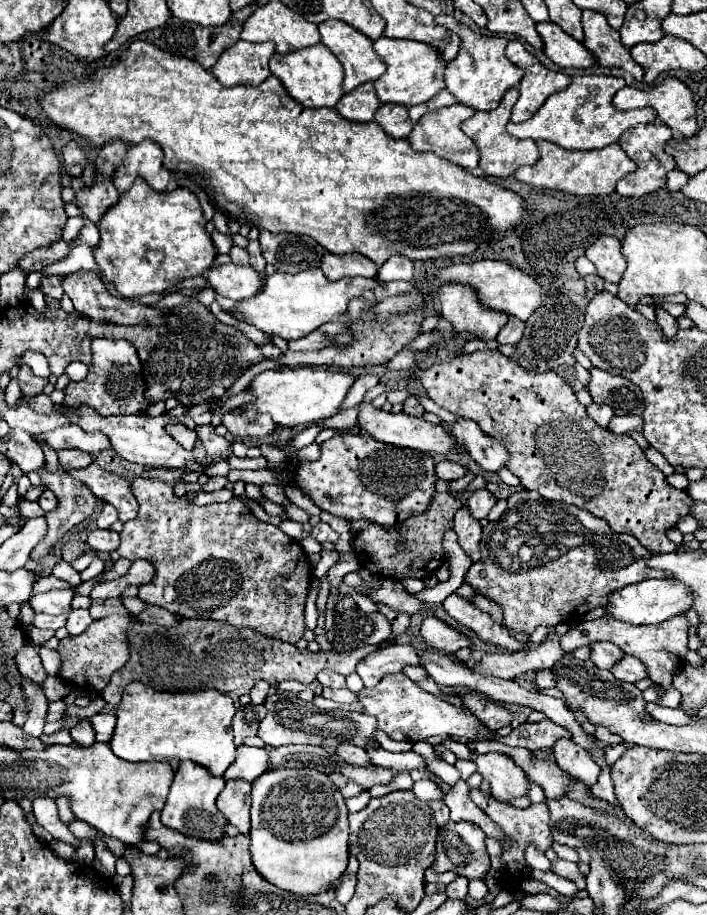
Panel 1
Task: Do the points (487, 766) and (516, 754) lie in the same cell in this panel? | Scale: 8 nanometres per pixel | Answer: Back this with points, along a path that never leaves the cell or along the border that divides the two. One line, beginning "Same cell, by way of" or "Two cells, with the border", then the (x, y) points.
Two cells, with the border (472, 752), (485, 754), (496, 751), (508, 755), (524, 770), (528, 778)

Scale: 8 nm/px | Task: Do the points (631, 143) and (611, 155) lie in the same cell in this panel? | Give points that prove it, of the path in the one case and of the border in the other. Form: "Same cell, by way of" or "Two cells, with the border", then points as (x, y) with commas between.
Two cells, with the border (615, 193), (616, 184), (624, 176), (637, 170), (636, 162), (622, 150), (618, 143)

